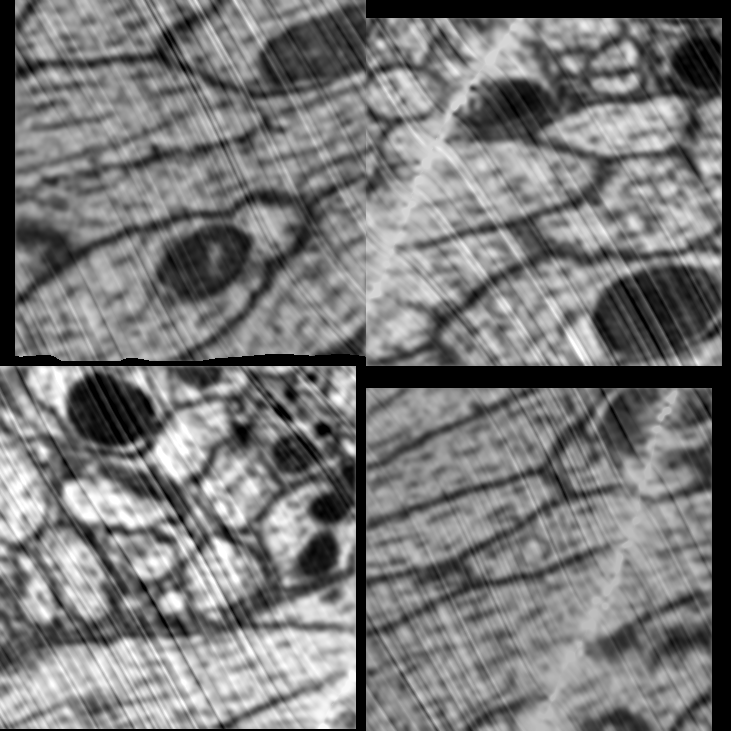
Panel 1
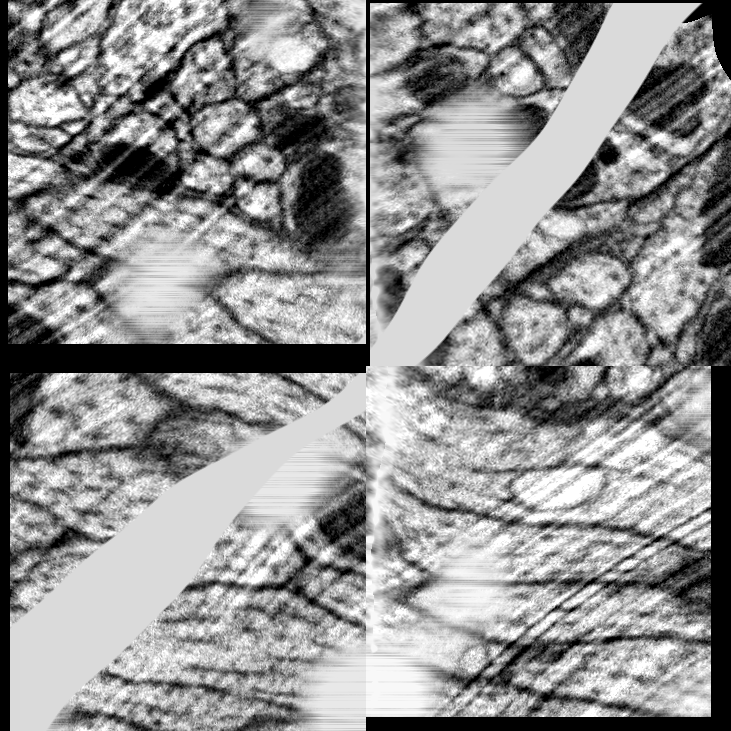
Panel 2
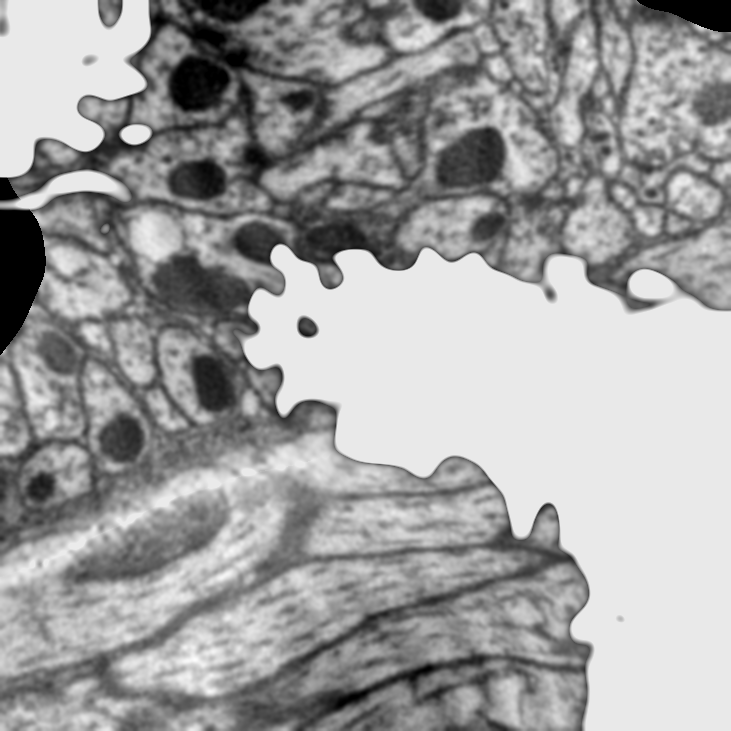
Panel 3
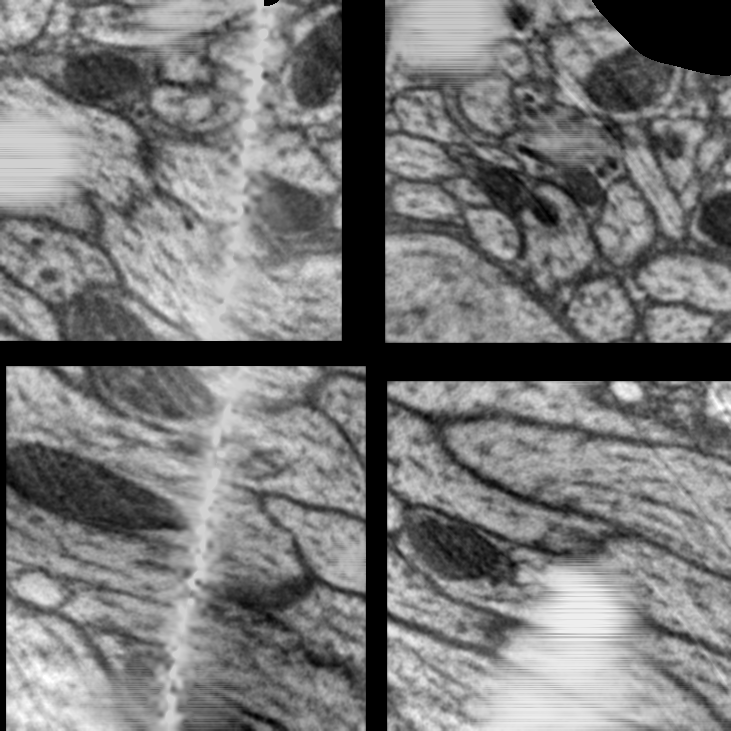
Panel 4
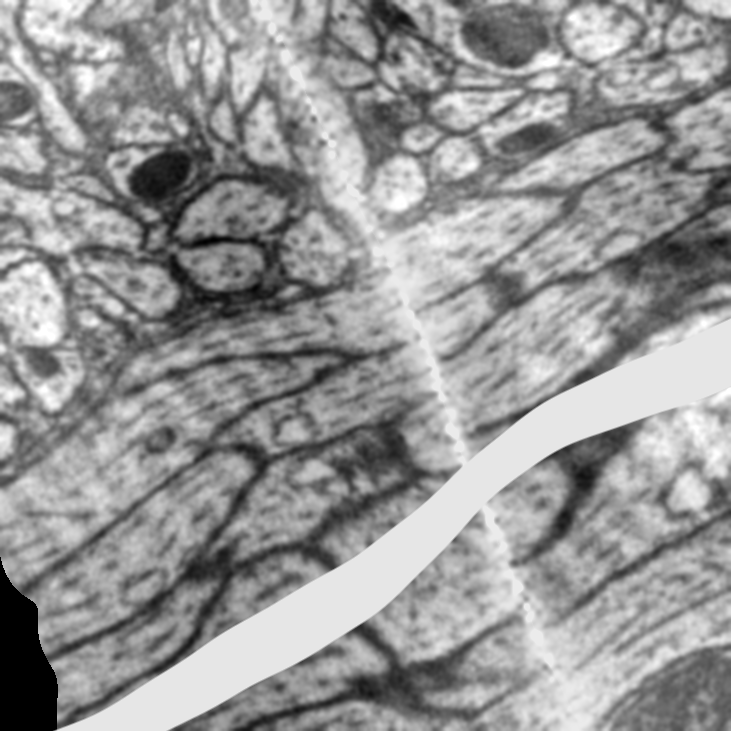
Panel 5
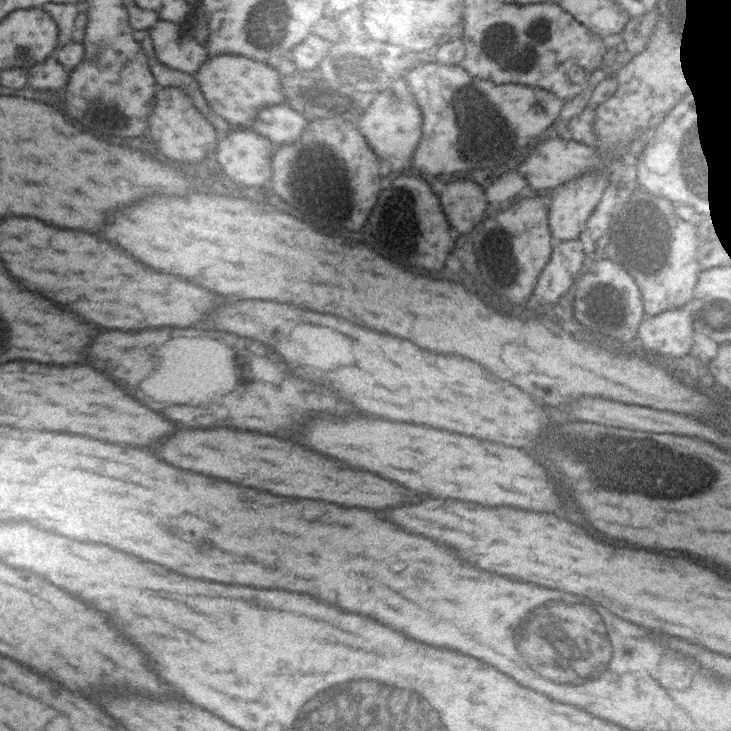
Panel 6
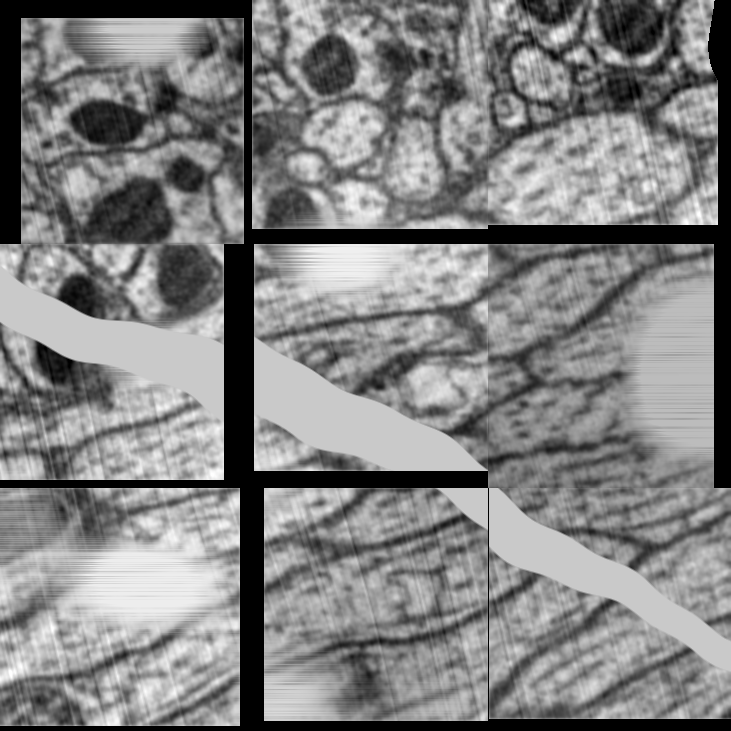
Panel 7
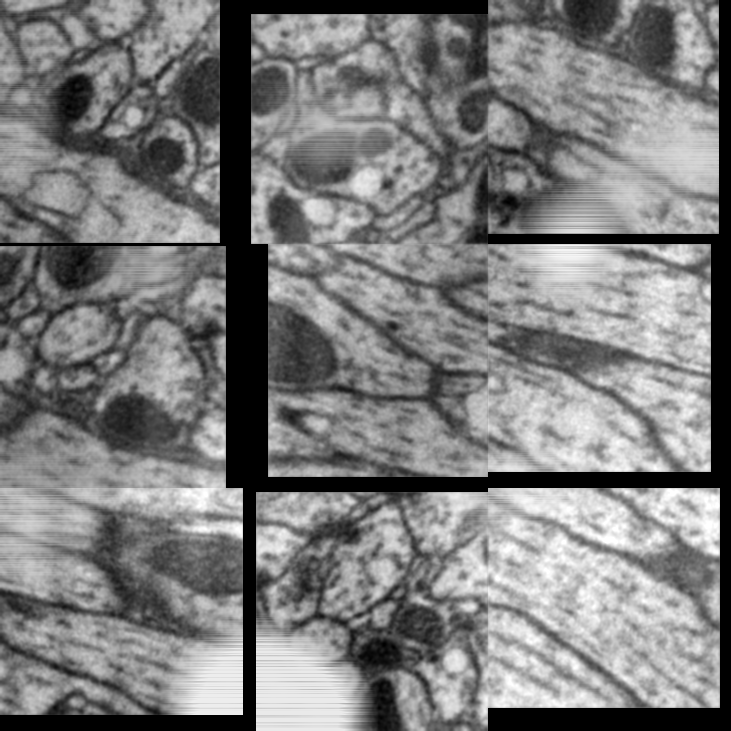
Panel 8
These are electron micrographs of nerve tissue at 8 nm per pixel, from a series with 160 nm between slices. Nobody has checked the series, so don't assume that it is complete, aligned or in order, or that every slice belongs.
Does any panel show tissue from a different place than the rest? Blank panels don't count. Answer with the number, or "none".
none

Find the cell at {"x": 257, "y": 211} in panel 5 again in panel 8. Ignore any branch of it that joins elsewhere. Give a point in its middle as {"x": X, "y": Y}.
{"x": 110, "y": 15}

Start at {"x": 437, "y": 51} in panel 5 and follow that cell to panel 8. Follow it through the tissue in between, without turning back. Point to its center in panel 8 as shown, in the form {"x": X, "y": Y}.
{"x": 292, "y": 599}

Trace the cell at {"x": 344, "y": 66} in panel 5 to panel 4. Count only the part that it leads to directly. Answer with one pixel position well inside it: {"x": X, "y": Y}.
{"x": 571, "y": 149}

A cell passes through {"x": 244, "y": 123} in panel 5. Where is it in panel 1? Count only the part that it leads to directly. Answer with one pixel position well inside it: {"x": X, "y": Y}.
{"x": 234, "y": 494}

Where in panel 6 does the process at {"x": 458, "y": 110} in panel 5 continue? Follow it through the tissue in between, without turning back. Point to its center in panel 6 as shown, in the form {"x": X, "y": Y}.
{"x": 232, "y": 86}

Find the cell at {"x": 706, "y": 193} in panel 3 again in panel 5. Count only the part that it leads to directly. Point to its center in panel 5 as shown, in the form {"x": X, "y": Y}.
{"x": 598, "y": 31}

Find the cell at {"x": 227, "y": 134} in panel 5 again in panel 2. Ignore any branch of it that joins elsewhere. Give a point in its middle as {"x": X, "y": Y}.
{"x": 430, "y": 87}

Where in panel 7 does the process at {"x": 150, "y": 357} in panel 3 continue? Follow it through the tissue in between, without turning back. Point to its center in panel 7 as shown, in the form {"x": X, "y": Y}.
{"x": 0, "y": 259}

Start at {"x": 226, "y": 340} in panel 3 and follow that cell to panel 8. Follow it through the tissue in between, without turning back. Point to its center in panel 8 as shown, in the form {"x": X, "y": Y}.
{"x": 41, "y": 44}

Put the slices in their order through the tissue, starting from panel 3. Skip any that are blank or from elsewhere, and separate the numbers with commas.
3, 7, 6, 8, 2, 1, 4, 5

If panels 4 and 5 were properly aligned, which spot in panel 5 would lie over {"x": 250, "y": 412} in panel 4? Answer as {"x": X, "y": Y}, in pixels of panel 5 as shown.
{"x": 632, "y": 256}

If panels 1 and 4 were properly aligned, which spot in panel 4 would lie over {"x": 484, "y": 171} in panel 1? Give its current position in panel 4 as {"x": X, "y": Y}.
{"x": 276, "y": 289}

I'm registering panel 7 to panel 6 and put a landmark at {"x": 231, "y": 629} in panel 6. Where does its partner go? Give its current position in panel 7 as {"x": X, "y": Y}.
{"x": 387, "y": 685}

